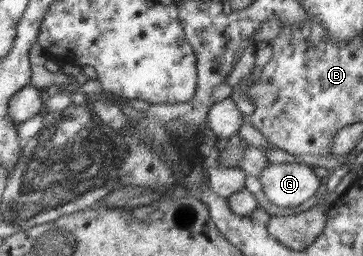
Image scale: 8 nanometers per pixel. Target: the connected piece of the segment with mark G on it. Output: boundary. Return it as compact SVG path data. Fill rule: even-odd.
M269 163L259 180L267 200L280 208L298 207L321 186L313 169L301 163Z

